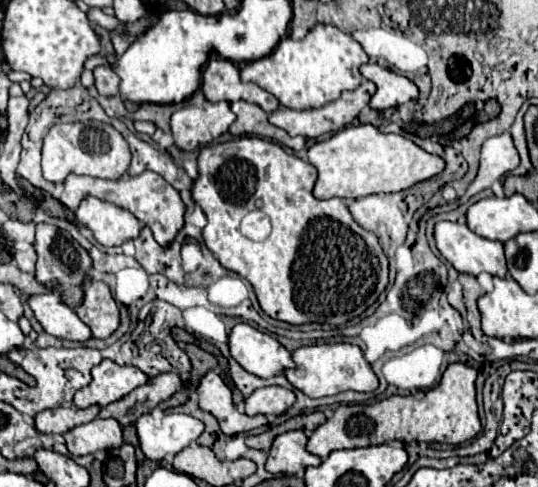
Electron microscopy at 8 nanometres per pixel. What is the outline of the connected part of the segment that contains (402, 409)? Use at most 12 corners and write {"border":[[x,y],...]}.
{"border":[[452,363],[438,387],[340,405],[308,439],[336,449],[480,433],[476,369]]}

